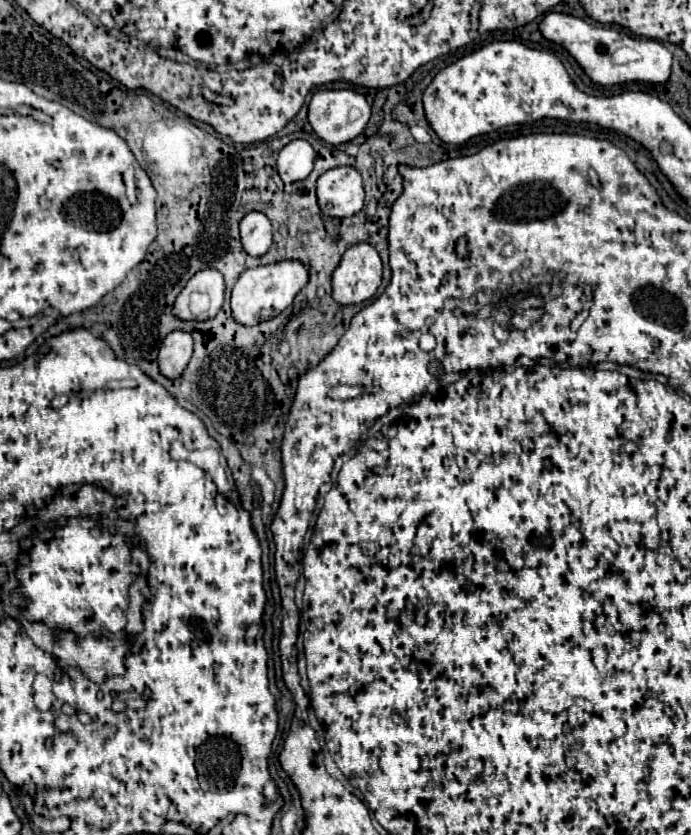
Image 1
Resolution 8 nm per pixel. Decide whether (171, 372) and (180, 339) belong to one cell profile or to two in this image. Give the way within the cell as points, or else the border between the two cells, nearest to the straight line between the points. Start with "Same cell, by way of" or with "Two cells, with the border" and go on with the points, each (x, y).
Same cell, by way of (175, 356)

